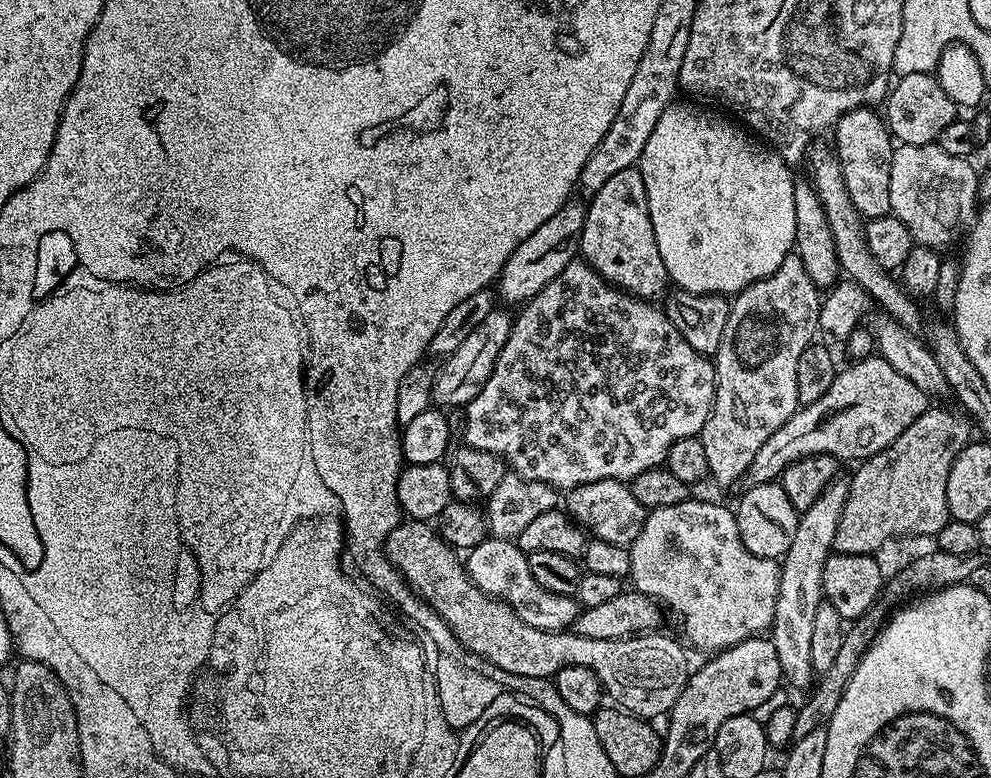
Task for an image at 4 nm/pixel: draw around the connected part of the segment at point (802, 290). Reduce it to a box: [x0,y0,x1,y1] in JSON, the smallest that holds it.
[699,254,821,488]

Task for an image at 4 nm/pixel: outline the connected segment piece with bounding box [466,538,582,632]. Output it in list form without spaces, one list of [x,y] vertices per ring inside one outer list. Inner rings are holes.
[[[489,538],[471,548],[467,556],[466,567],[470,579],[495,600],[506,601],[518,614],[518,618],[522,618],[522,622],[538,630],[551,632],[562,632],[573,627],[582,609],[579,599],[542,590],[542,586],[534,582],[534,574],[530,574],[528,553],[522,551],[515,540]]]

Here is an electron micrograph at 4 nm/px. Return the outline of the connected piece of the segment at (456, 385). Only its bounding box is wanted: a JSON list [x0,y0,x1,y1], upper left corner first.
[432,310,513,410]

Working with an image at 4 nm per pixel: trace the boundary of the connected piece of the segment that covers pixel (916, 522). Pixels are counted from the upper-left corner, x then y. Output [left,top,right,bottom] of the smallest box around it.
[834,406,974,555]

